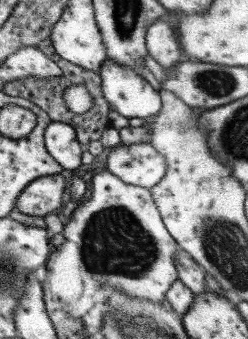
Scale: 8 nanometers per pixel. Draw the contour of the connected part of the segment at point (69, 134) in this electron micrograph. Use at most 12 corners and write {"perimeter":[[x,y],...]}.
{"perimeter":[[49,125],[48,152],[65,170],[81,167],[86,147],[75,128]]}

